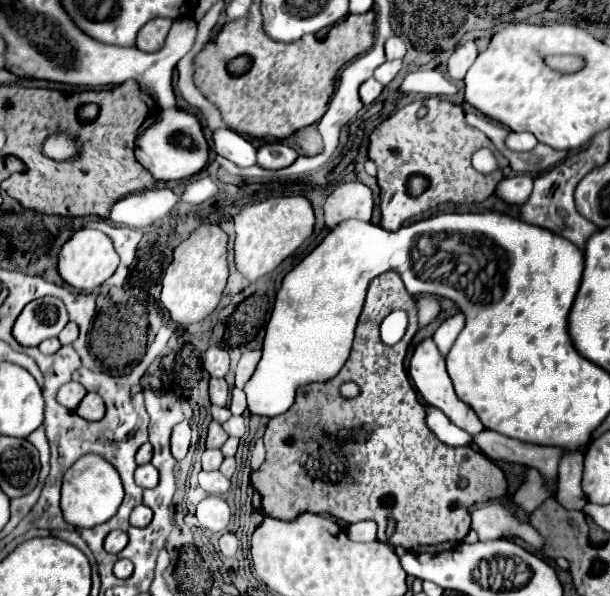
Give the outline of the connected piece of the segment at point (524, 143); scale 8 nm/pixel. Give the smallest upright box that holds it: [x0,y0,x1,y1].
[504,131,538,153]

